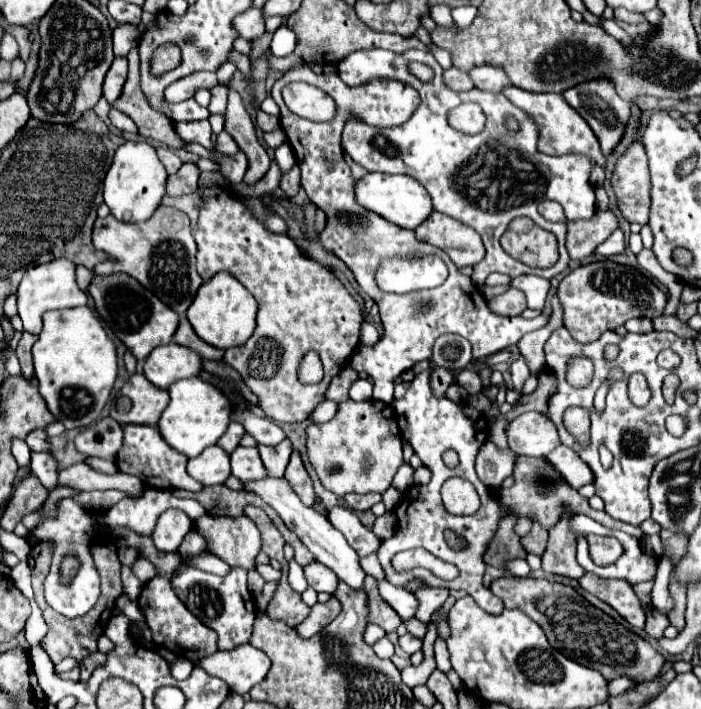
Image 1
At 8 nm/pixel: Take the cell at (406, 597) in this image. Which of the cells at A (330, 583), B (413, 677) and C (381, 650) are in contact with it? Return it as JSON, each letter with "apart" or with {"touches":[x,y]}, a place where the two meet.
{"A":"apart","B":"apart","C":"apart"}

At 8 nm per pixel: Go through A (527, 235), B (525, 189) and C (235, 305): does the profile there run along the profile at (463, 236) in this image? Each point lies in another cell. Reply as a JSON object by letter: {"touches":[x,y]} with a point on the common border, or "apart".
{"A":"apart","B":{"touches":[470,227]},"C":"apart"}

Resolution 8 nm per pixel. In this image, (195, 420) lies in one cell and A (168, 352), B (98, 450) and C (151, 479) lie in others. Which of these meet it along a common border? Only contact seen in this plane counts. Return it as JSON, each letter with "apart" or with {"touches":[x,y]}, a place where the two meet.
{"A":{"touches":[183,378]},"B":"apart","C":{"touches":[168,443]}}

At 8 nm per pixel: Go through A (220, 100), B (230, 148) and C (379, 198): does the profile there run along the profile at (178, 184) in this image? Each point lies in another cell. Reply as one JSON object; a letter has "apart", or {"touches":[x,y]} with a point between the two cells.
{"A":"apart","B":"apart","C":"apart"}

